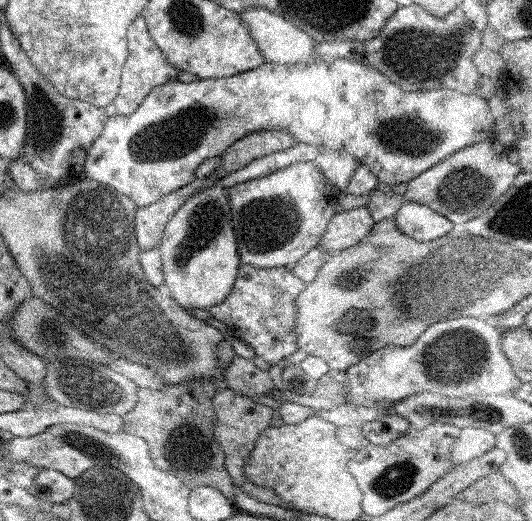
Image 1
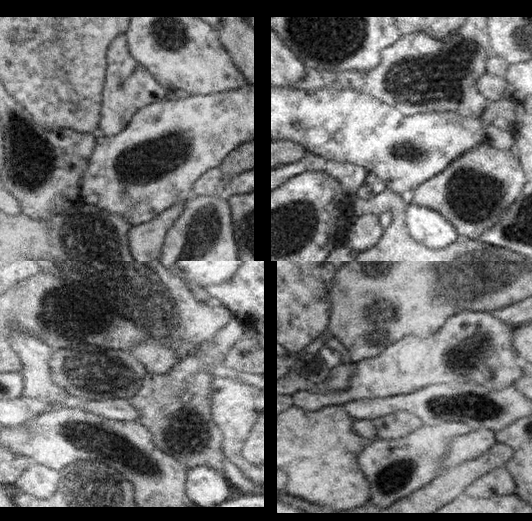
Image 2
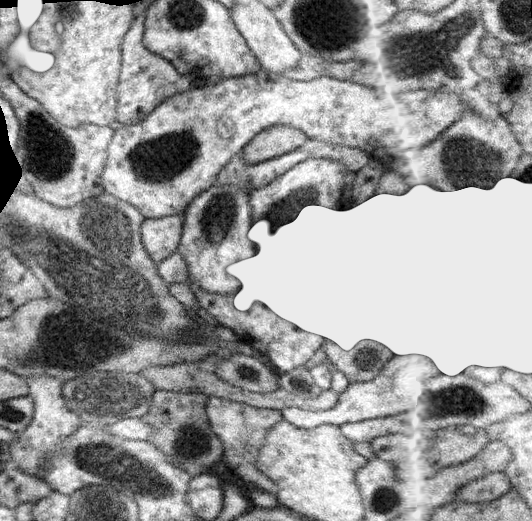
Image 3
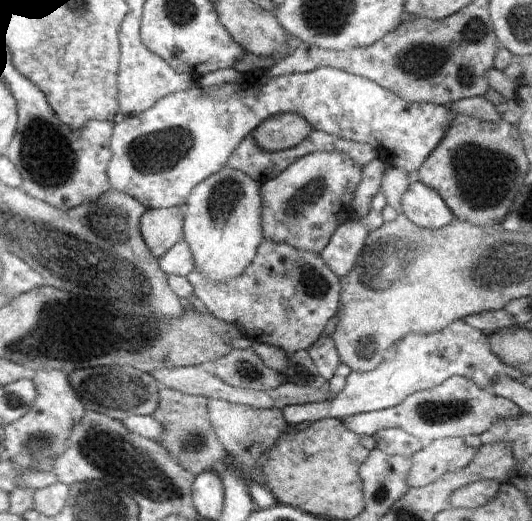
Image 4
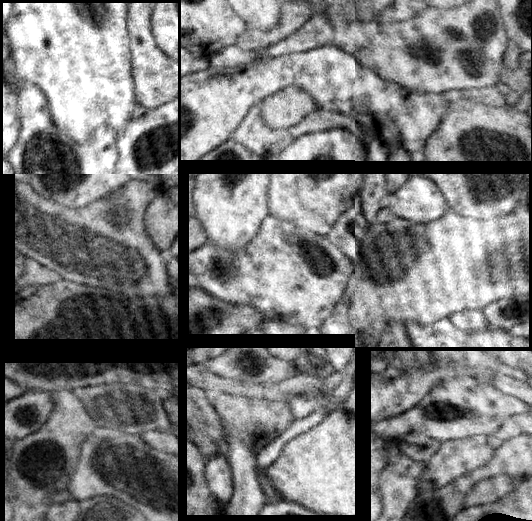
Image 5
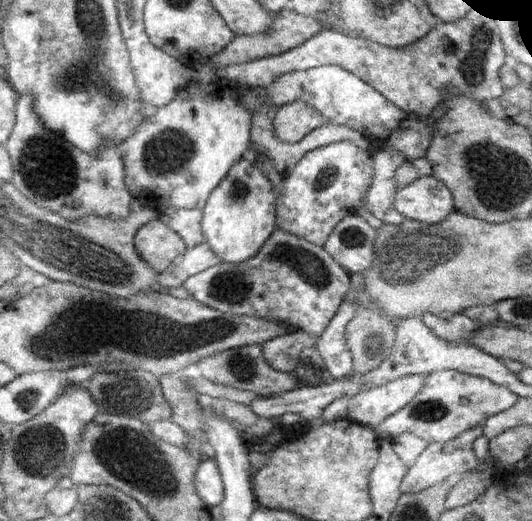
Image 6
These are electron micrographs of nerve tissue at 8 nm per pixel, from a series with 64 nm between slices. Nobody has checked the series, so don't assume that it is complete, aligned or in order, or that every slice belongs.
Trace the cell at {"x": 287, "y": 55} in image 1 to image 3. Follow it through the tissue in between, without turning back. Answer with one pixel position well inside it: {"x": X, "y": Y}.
{"x": 275, "y": 51}

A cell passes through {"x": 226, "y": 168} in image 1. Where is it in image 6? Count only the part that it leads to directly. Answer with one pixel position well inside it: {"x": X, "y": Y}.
{"x": 291, "y": 124}

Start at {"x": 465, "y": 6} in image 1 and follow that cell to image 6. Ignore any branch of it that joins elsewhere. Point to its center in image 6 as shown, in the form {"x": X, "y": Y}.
{"x": 461, "y": 60}

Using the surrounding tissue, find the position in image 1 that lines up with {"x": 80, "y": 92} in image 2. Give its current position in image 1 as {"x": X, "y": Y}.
{"x": 102, "y": 69}

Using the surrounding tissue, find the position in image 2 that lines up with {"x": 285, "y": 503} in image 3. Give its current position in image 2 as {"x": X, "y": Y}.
{"x": 296, "y": 493}

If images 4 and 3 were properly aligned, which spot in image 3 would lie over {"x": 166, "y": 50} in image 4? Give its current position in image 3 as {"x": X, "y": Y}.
{"x": 171, "y": 52}

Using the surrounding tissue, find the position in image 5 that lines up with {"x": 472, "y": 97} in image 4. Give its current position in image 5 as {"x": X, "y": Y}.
{"x": 476, "y": 87}

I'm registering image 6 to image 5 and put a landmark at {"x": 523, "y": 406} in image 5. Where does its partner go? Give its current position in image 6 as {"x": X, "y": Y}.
{"x": 516, "y": 402}

